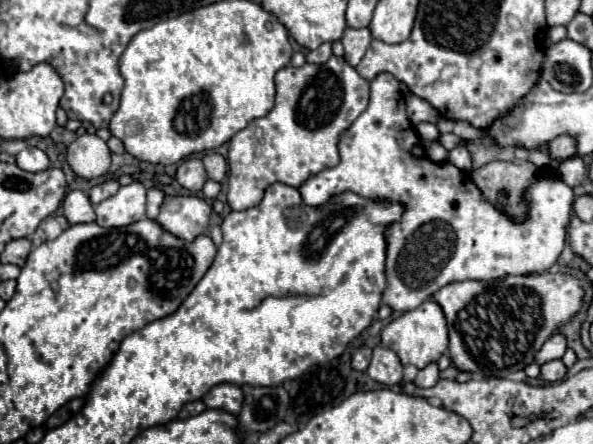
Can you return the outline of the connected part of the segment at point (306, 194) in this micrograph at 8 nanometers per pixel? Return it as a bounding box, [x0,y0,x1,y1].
[299,73,575,311]

